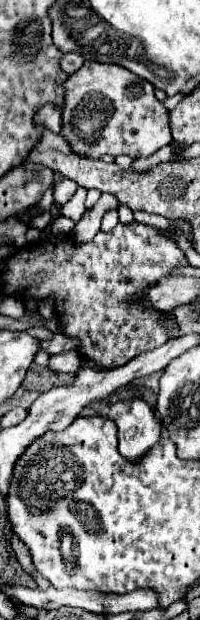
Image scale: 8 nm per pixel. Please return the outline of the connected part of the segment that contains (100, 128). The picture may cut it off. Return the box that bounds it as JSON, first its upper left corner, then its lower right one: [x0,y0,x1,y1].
[61,62,171,158]

